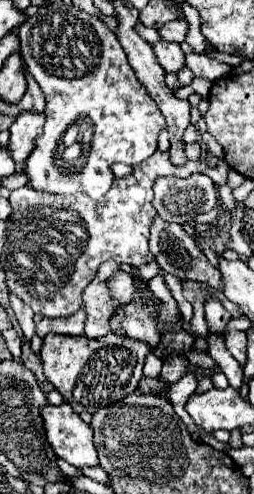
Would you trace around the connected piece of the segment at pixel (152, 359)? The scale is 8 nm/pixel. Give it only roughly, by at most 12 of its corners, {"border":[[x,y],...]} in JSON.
{"border":[[152,352],[148,354],[143,376],[158,376],[162,359]]}

